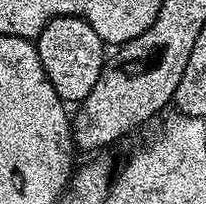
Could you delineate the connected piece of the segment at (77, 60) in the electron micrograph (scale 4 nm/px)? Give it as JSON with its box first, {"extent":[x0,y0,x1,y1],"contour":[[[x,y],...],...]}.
{"extent":[35,17,107,103],"contour":[[[53,17],[43,27],[43,31],[36,34],[35,44],[43,63],[43,71],[47,71],[47,79],[51,79],[51,87],[55,87],[62,101],[80,103],[87,95],[91,95],[91,87],[95,87],[95,79],[99,79],[101,68],[107,60],[107,46],[99,39],[99,35],[95,35],[95,31],[91,31],[86,21],[78,17]]]}

